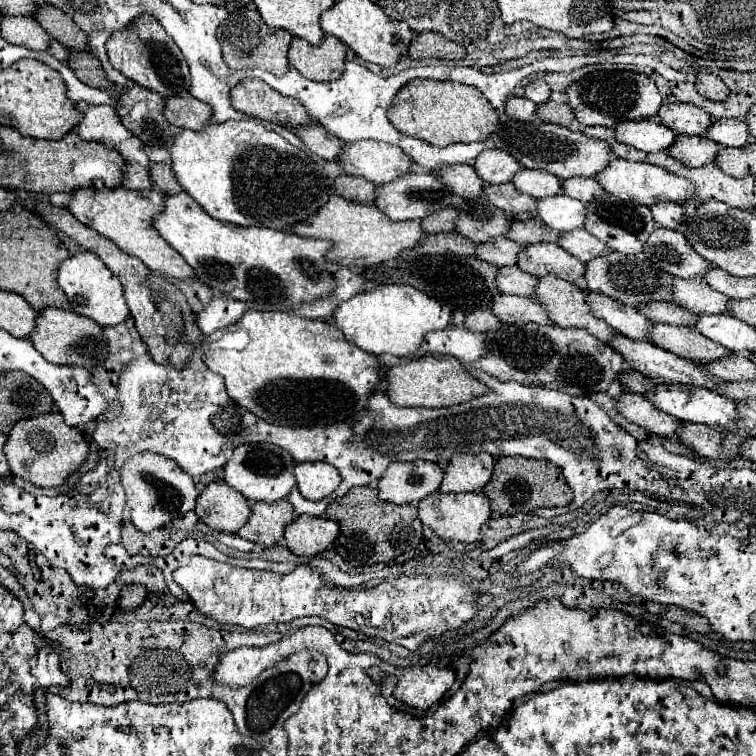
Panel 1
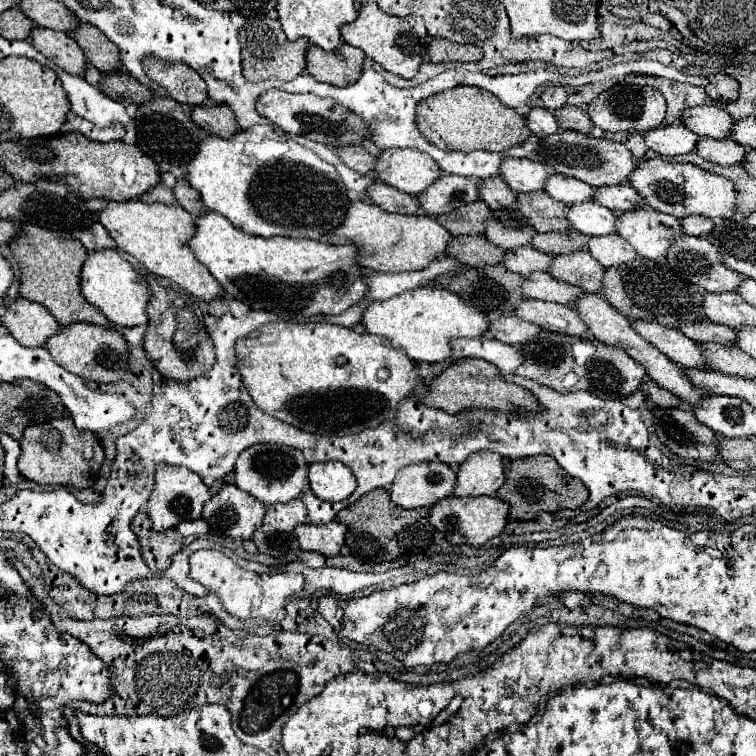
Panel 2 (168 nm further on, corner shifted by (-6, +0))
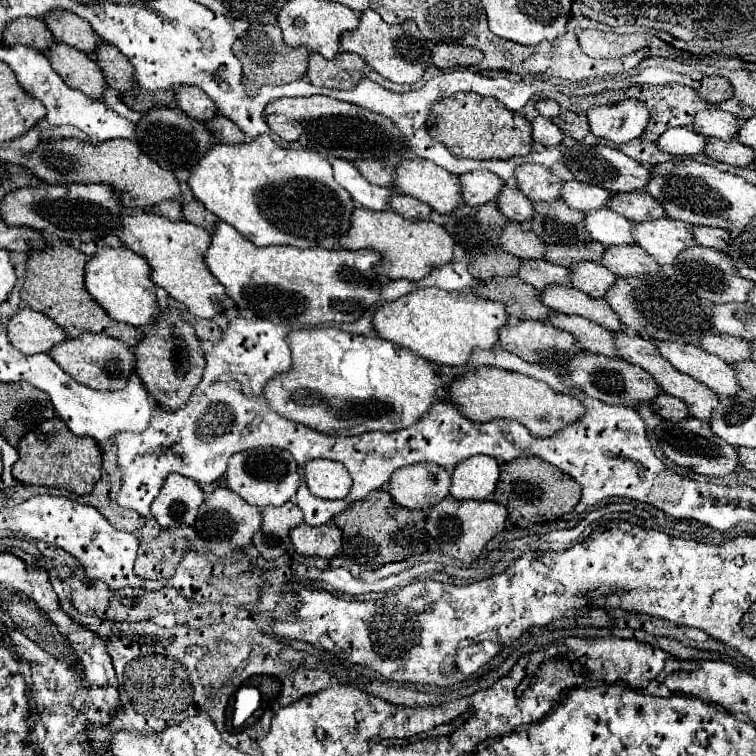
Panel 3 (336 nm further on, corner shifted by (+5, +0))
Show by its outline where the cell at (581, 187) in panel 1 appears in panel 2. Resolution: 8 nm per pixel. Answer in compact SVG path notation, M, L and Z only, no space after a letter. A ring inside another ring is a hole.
M628 184L598 188L594 194L594 200L614 212L630 212L644 204L644 198Z

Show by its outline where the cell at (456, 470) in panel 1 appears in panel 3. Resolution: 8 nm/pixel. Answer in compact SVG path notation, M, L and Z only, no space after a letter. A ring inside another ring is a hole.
M477 454L459 462L451 474L451 496L455 500L485 500L499 480L497 460Z

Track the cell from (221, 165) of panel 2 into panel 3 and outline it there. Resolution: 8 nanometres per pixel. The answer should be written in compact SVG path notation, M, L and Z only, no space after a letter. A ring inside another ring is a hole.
M269 134L241 144L213 144L213 148L209 148L191 168L187 184L193 196L203 202L209 212L231 224L241 236L257 246L289 244L297 248L337 248L339 238L349 228L349 216L355 208L349 192L335 182L331 164L319 152L281 148Z

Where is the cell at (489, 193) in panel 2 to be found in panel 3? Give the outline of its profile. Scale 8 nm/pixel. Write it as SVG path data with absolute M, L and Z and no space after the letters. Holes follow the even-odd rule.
M503 186L495 204L503 212L503 216L507 216L509 220L525 222L525 220L533 218L531 200L521 190L517 190L515 186Z

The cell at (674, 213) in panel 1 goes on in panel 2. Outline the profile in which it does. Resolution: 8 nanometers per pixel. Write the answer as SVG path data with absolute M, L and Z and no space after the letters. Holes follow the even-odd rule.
M688 216L688 218L682 218L680 224L682 224L684 234L702 236L702 238L708 238L712 228L714 228L714 222L710 218L704 218L704 216Z

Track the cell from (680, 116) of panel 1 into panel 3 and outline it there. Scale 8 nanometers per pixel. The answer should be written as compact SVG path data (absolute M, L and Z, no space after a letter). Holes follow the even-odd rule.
M703 110L703 112L695 114L691 128L705 138L731 140L739 132L739 120L729 112Z

